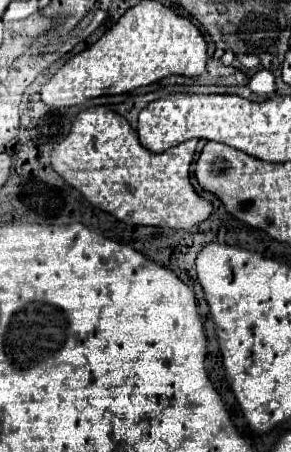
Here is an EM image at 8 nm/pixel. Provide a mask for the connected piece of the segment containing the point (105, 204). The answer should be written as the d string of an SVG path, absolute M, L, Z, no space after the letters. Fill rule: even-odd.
M89 107L81 111L71 127L71 133L51 151L51 167L75 187L91 205L115 215L123 223L131 225L151 225L151 227L171 227L171 229L191 229L197 223L205 221L213 207L209 201L199 197L189 181L189 167L195 155L197 139L183 141L177 147L167 149L165 153L147 151L139 139L137 131L121 117L119 113L107 107Z

